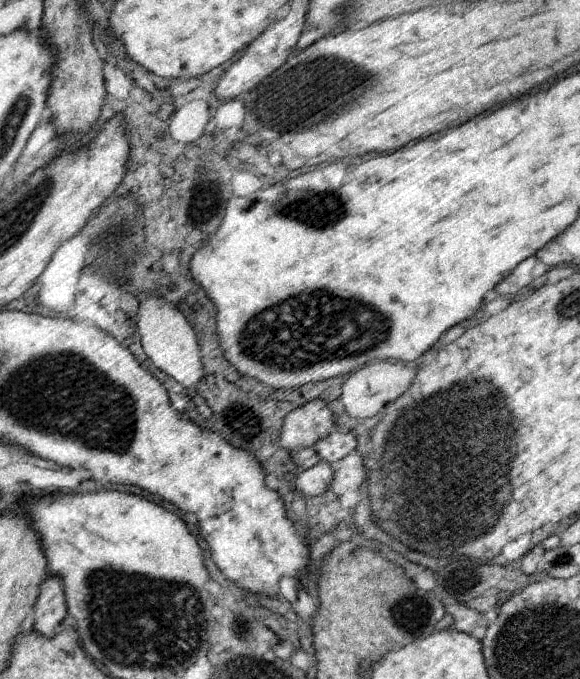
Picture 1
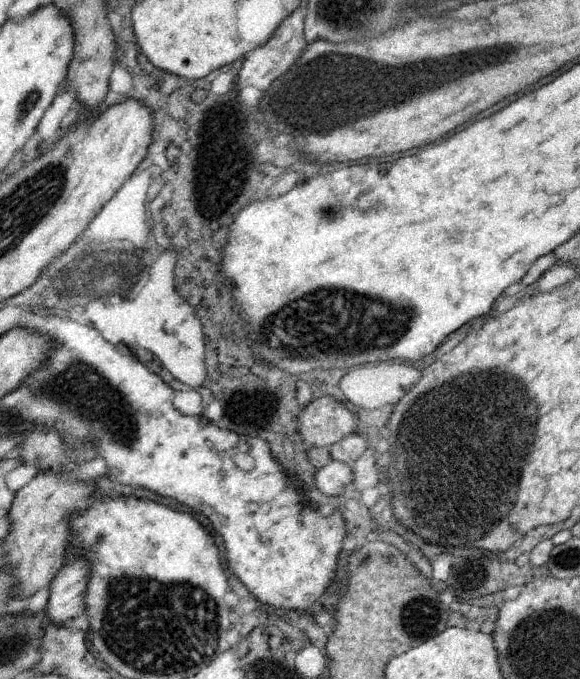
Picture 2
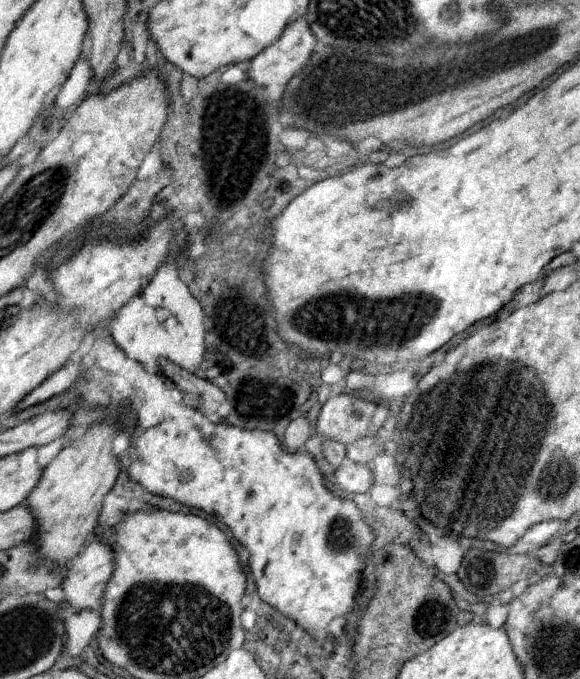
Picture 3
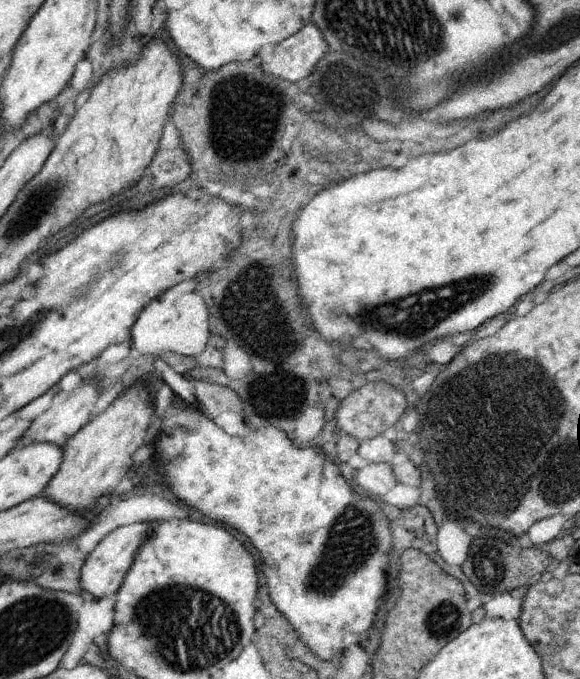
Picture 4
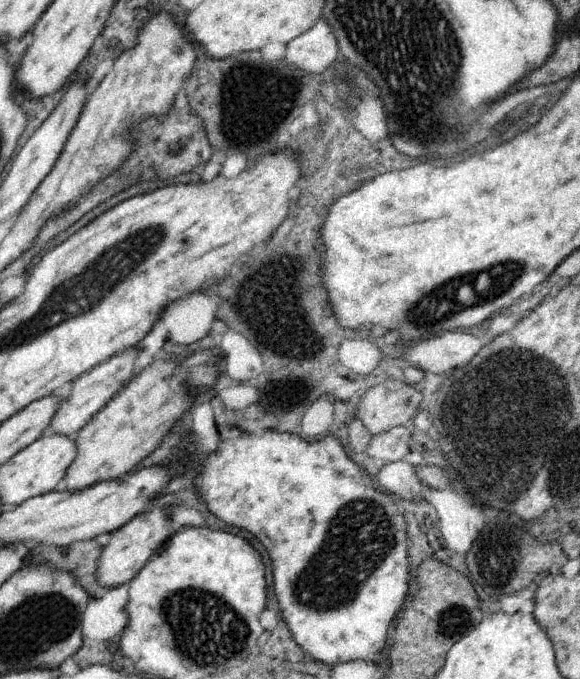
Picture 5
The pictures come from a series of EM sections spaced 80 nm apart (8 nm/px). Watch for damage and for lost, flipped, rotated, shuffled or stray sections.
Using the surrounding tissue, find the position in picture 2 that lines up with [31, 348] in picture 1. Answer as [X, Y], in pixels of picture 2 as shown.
[31, 348]

